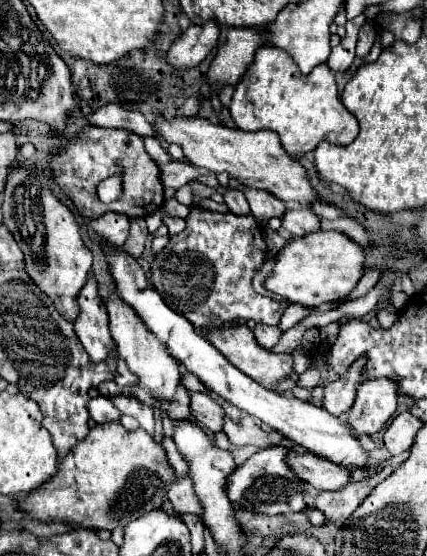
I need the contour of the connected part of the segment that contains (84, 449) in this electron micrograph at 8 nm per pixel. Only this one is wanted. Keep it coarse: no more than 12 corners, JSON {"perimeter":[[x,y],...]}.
{"perimeter":[[99,423],[19,507],[113,531],[175,469],[141,427]]}

